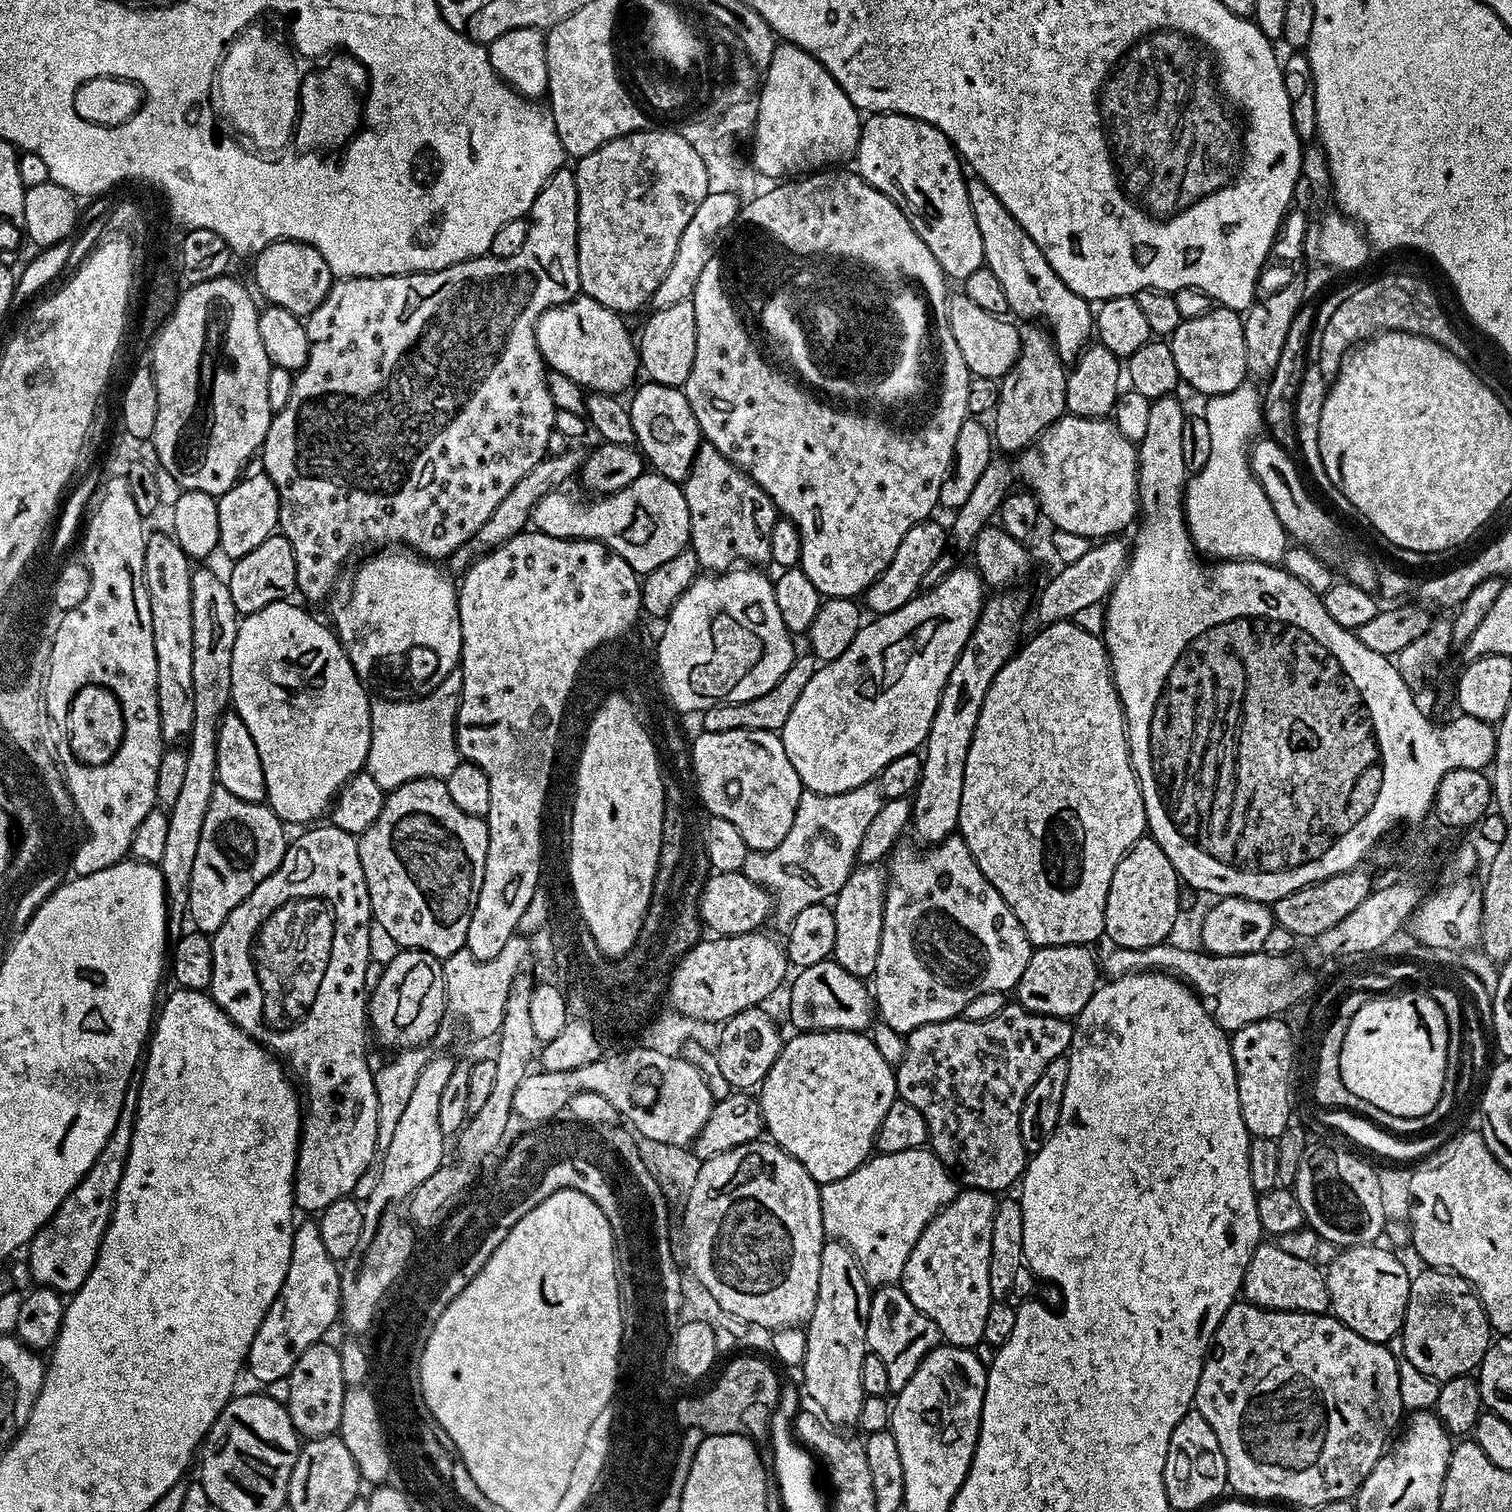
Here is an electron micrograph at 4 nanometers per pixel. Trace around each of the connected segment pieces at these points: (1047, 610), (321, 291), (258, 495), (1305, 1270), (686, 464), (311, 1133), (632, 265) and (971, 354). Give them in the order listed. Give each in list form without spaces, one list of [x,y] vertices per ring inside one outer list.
[[[1107,537],[1094,545],[1081,558],[1065,564],[1054,578],[1043,588],[1036,604],[1034,614],[1037,625],[1056,624],[1058,621],[1075,619],[1077,612],[1083,607],[1103,603],[1112,588],[1120,580],[1128,562],[1129,547],[1120,540],[1121,537]]]
[[[280,240],[277,244],[266,246],[256,253],[254,263],[254,282],[267,303],[276,304],[282,310],[290,310],[290,314],[301,318],[307,318],[319,306],[334,283],[330,266],[326,266],[326,258],[322,258],[318,250],[298,240]]]
[[[263,472],[238,480],[234,487],[217,497],[216,504],[218,506],[219,551],[224,552],[231,561],[235,562],[239,557],[244,557],[250,550],[254,550],[254,546],[258,546],[258,542],[264,541],[277,531],[280,499],[277,488]]]
[[[1262,1242],[1257,1248],[1252,1249],[1250,1266],[1246,1266],[1244,1275],[1242,1296],[1247,1303],[1279,1312],[1318,1314],[1327,1313],[1330,1308],[1324,1272],[1316,1269],[1310,1261],[1279,1248],[1276,1242]]]
[[[651,382],[642,384],[631,393],[632,402],[630,401],[627,405],[636,435],[635,443],[645,461],[651,467],[653,464],[656,467],[653,469],[659,475],[666,477],[667,480],[682,482],[690,474],[696,451],[702,443],[700,427],[694,418],[694,410],[690,410],[690,402],[680,388]]]
[[[328,822],[325,828],[312,826],[296,841],[289,843],[284,850],[282,862],[265,880],[258,882],[254,890],[234,910],[230,910],[230,918],[222,922],[218,931],[211,933],[212,953],[214,954],[214,970],[210,995],[212,1001],[227,1014],[236,1025],[249,1036],[268,1049],[271,1055],[279,1058],[286,1065],[289,1073],[296,1072],[295,1079],[300,1079],[299,1087],[307,1101],[302,1112],[300,1125],[300,1149],[296,1159],[296,1173],[292,1179],[292,1198],[297,1209],[304,1214],[319,1214],[330,1202],[338,1202],[338,1198],[352,1196],[354,1186],[358,1186],[358,1178],[373,1167],[377,1159],[376,1143],[378,1142],[378,1090],[373,1069],[368,1069],[368,1052],[364,1047],[370,1040],[370,1021],[368,1019],[368,1001],[370,993],[365,987],[365,969],[370,959],[370,926],[373,924],[370,894],[366,886],[366,874],[362,874],[362,862],[358,858],[357,837],[346,834],[346,830],[338,830],[336,825]]]
[[[652,126],[648,131],[630,133],[609,141],[574,164],[578,186],[578,278],[585,296],[602,302],[621,314],[636,312],[652,299],[658,282],[666,278],[670,262],[678,251],[682,230],[694,218],[694,210],[708,196],[702,154],[686,142],[680,131]]]
[[[962,294],[948,297],[948,321],[950,330],[954,330],[954,338],[962,350],[962,358],[966,358],[966,366],[973,377],[996,376],[1003,378],[1014,366],[1020,356],[1020,328],[1011,324],[1011,319],[994,314],[986,314],[975,302],[970,302]]]

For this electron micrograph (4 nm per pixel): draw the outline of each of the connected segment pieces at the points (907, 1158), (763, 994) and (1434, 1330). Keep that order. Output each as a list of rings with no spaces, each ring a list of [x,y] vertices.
[[[927,1147],[902,1150],[898,1154],[873,1154],[858,1170],[846,1174],[846,1178],[820,1185],[825,1237],[838,1239],[849,1248],[870,1286],[896,1284],[922,1230],[955,1198],[957,1191],[957,1181],[948,1167]]]
[[[757,930],[737,936],[716,936],[701,938],[683,957],[677,961],[668,979],[667,999],[672,999],[671,1007],[682,1015],[694,1019],[723,1022],[747,1008],[763,1005],[780,987],[785,987],[790,976],[788,953],[776,940],[767,936],[767,931]]]
[[[1425,1267],[1423,1271],[1411,1277],[1402,1329],[1403,1359],[1418,1366],[1430,1379],[1441,1382],[1475,1373],[1494,1332],[1471,1282],[1451,1270]]]

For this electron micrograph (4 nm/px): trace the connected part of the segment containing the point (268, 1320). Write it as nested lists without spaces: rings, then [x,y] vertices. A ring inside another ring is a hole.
[[[304,1218],[292,1229],[290,1270],[286,1270],[280,1299],[270,1306],[266,1318],[262,1318],[262,1326],[258,1326],[258,1334],[254,1334],[246,1361],[247,1371],[252,1371],[253,1378],[264,1384],[283,1381],[292,1372],[294,1362],[302,1358],[302,1353],[327,1337],[324,1335],[331,1330],[332,1323],[337,1323],[339,1315],[340,1268],[337,1261],[326,1254],[319,1223]]]

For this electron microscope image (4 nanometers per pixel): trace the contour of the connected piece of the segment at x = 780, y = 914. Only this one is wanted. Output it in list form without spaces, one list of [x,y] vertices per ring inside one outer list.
[[[871,782],[858,786],[856,789],[846,790],[845,793],[826,794],[804,791],[800,795],[798,810],[794,814],[794,826],[790,826],[790,834],[774,846],[774,850],[765,852],[749,851],[746,854],[746,862],[743,866],[743,873],[750,882],[759,884],[760,887],[768,889],[774,897],[774,920],[781,926],[787,926],[798,918],[806,906],[823,904],[831,901],[846,886],[846,878],[852,873],[857,863],[859,846],[862,838],[873,821],[876,813],[883,806],[885,799],[880,795],[879,783]]]

